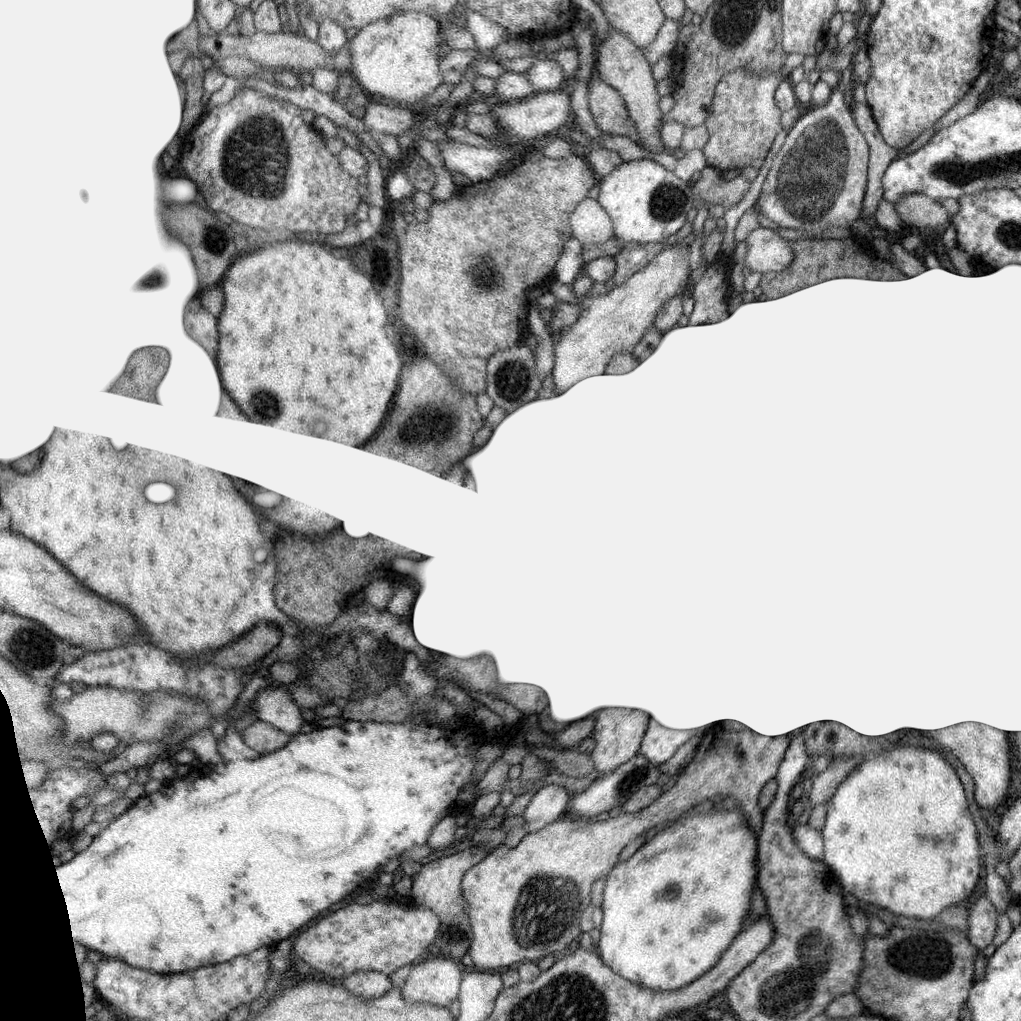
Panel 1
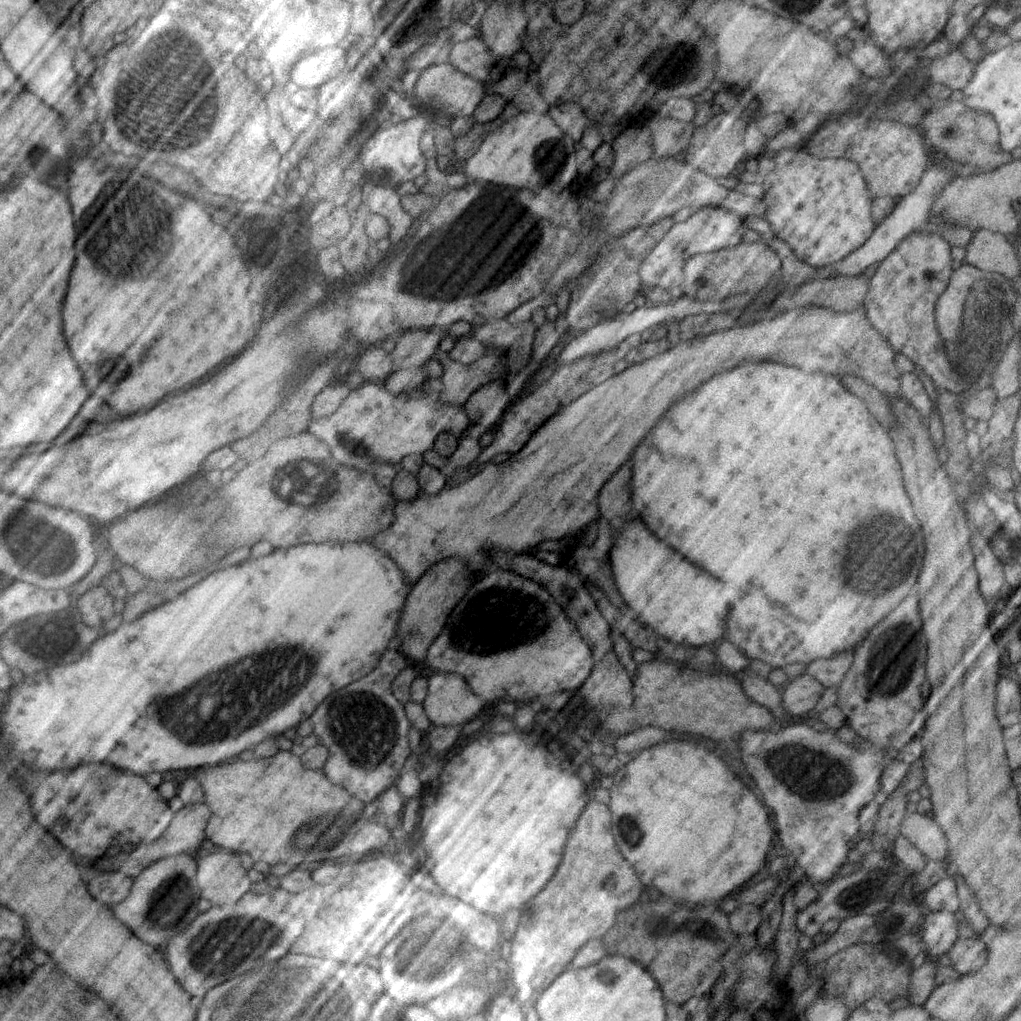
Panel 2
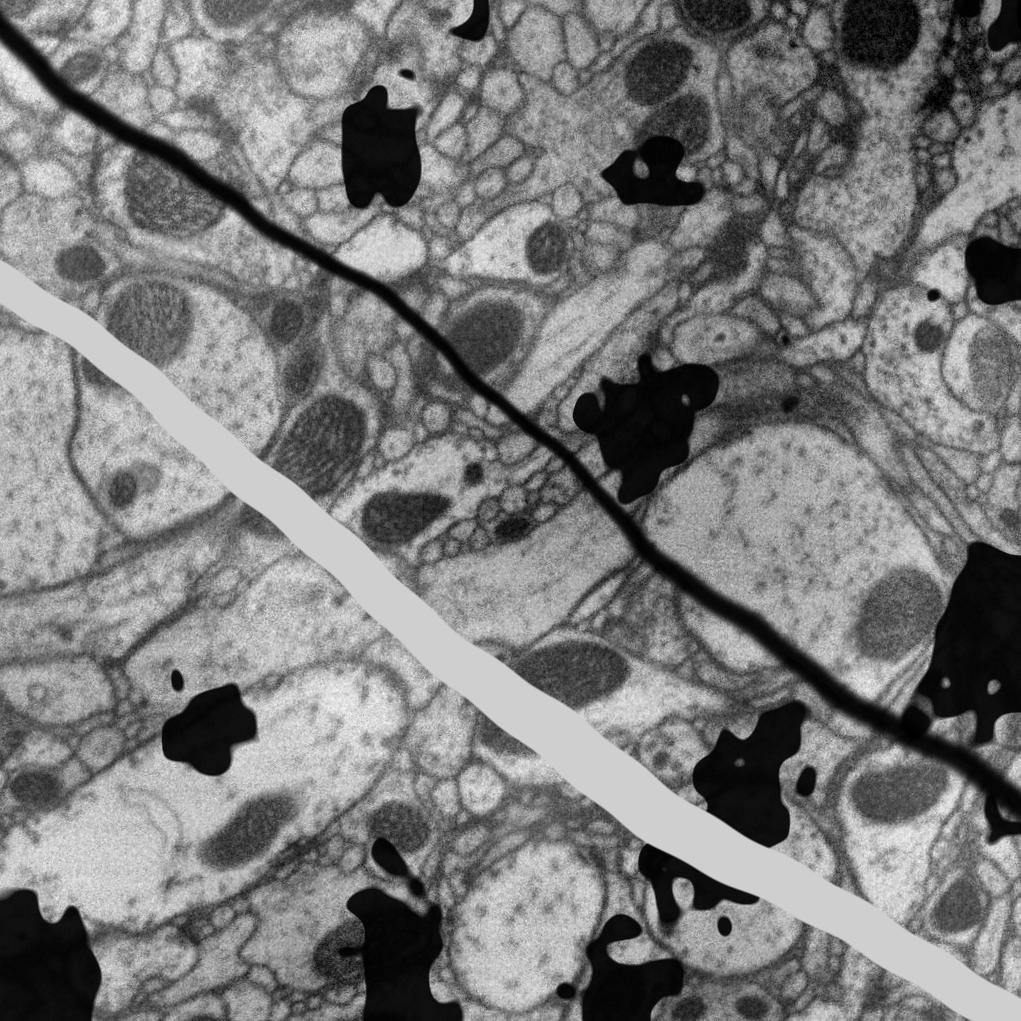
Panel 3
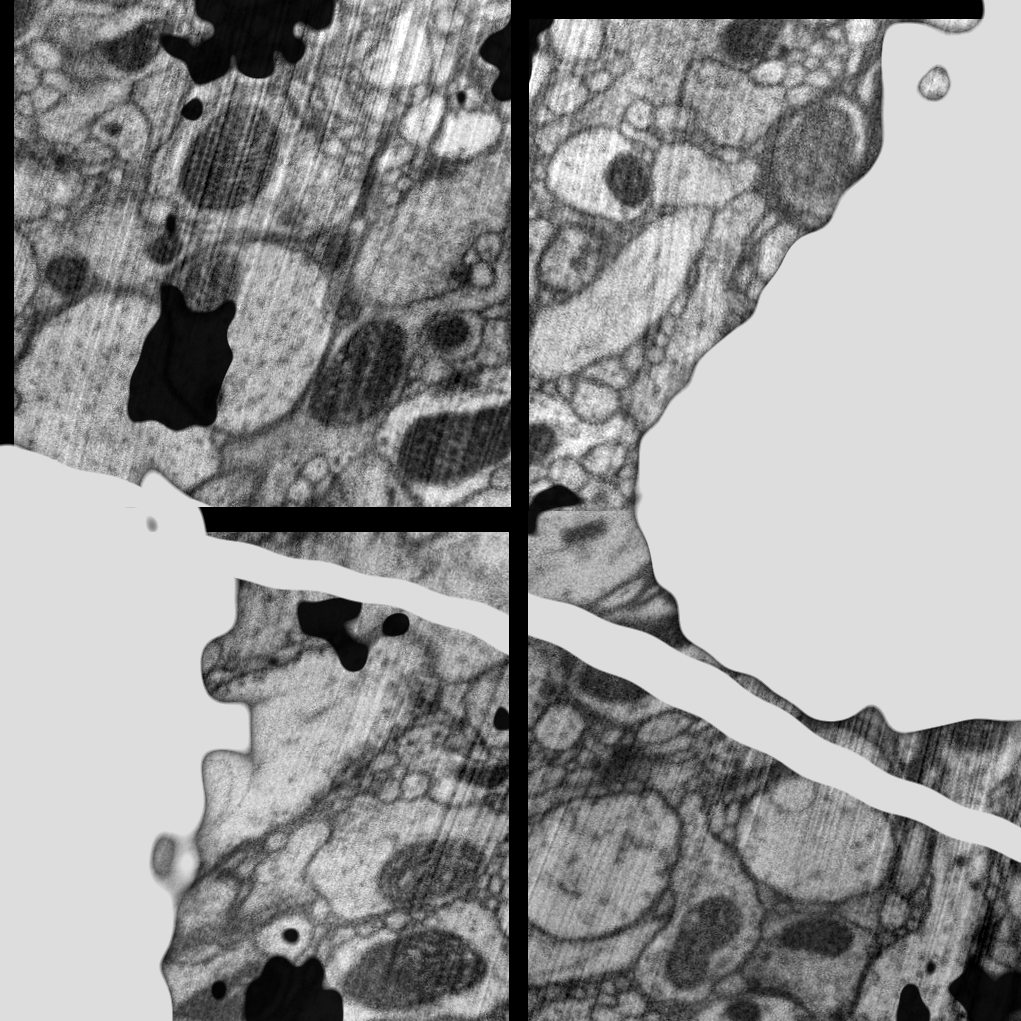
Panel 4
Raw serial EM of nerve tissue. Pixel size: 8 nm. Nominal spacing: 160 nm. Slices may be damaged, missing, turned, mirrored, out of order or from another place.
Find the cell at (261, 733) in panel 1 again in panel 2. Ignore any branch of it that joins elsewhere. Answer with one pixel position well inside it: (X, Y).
(97, 606)

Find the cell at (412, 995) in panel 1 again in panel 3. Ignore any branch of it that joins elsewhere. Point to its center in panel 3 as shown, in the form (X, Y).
(250, 1007)

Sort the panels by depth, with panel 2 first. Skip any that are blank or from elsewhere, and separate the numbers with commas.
2, 3, 4, 1

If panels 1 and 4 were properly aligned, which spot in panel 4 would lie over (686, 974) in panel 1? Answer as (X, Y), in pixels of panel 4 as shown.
(595, 928)

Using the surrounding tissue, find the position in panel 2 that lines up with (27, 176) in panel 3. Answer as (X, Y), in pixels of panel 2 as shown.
(8, 83)

